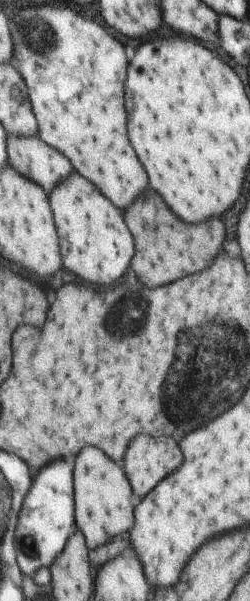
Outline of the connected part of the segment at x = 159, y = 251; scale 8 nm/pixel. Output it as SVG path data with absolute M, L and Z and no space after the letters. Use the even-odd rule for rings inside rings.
M156 193L140 195L140 199L136 199L136 203L132 203L124 215L128 215L128 227L132 227L132 235L136 235L136 259L132 259L132 271L144 287L158 287L202 271L202 267L208 267L212 259L222 251L224 225L220 219L186 225L172 215L172 211ZM174 259L176 265L172 265Z

